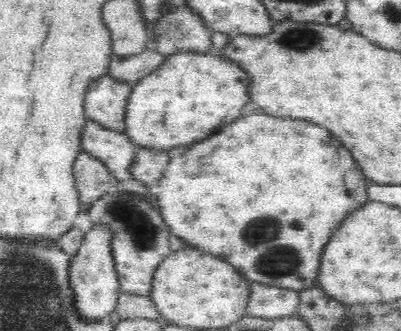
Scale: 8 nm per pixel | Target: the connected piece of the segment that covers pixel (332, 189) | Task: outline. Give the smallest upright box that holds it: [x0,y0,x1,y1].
[154,116,370,291]

